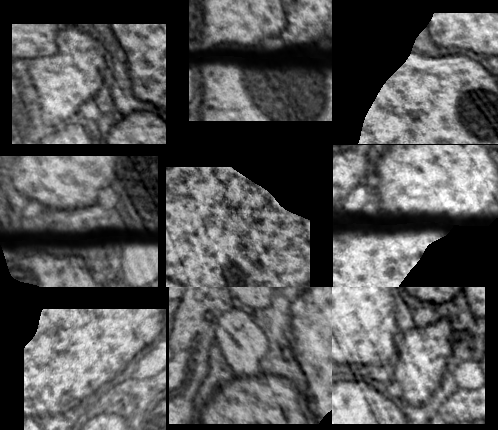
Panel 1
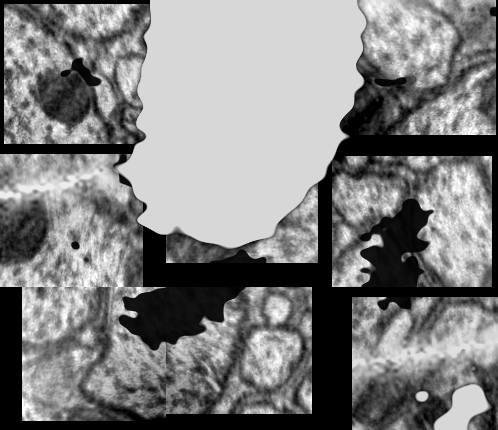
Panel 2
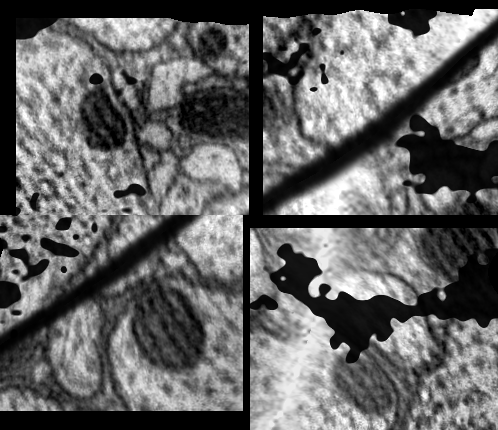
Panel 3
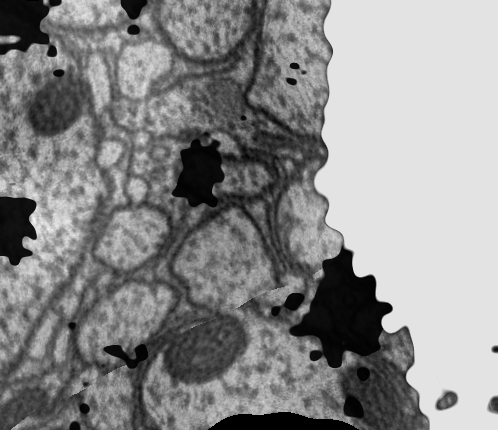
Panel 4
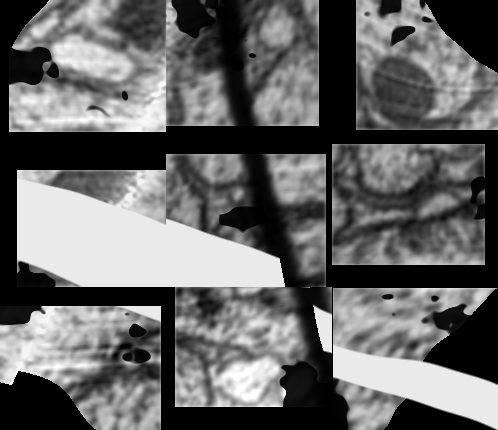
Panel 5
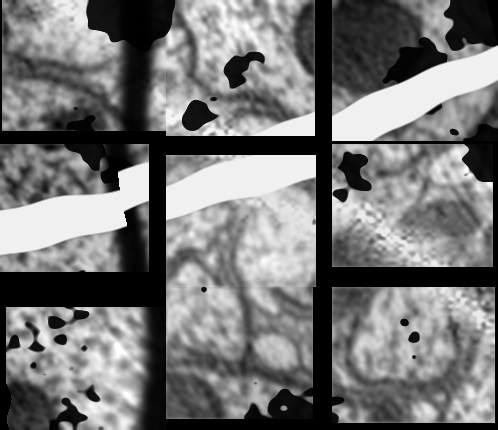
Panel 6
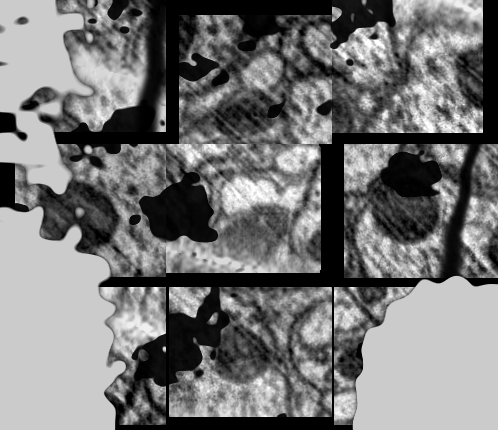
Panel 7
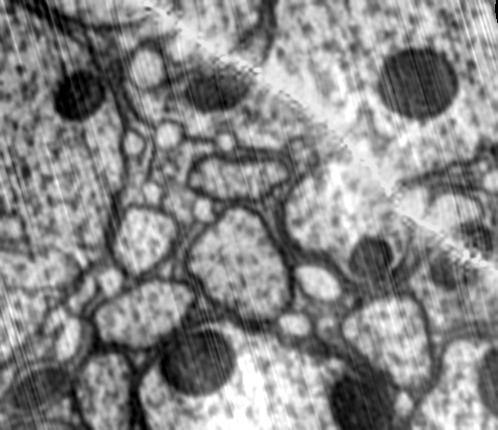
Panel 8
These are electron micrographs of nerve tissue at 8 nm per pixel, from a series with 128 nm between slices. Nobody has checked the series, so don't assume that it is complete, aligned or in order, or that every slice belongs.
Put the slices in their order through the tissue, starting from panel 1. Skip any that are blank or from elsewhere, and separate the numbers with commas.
1, 6, 5, 2, 4, 8, 7, 3

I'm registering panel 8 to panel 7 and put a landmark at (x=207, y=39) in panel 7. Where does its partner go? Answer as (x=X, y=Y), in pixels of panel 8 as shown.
(x=10, y=311)

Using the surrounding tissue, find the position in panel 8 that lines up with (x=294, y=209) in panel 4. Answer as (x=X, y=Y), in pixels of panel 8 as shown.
(x=300, y=206)

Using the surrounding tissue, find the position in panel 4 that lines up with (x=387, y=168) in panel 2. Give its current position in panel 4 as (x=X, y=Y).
(x=251, y=156)

